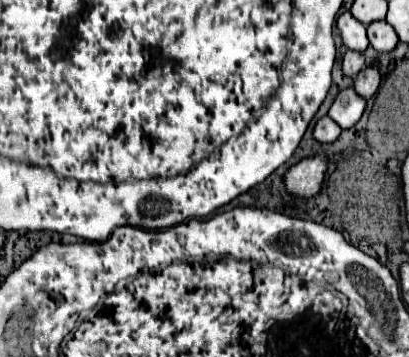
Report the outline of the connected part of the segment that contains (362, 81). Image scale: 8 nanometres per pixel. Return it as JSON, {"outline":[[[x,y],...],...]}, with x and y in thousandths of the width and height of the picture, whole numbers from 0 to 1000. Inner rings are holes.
{"outline":[[[902,185],[902,190],[888,190],[888,196],[873,207],[868,235],[863,235],[863,252],[868,252],[883,275],[902,280],[902,275],[922,258],[927,230],[932,230],[927,196],[922,196],[917,185]]]}

